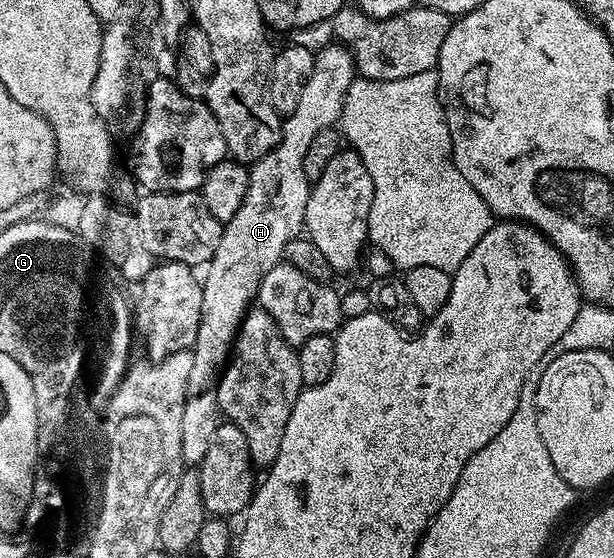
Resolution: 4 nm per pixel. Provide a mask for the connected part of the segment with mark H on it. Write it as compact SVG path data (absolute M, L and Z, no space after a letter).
M333 42L315 53L314 70L302 90L302 98L298 98L298 106L288 116L283 117L278 146L270 154L251 165L248 174L248 189L242 206L234 214L232 220L224 224L224 233L218 242L218 250L214 250L211 260L206 265L208 273L202 276L204 297L202 298L202 314L198 326L196 345L190 350L194 354L194 370L190 370L186 406L182 410L182 454L188 466L199 466L206 458L206 450L210 450L210 438L214 438L214 430L222 423L222 413L216 401L216 385L220 383L220 374L236 340L236 332L244 321L244 314L253 307L257 299L262 278L270 274L274 265L284 260L286 242L301 235L306 214L306 202L310 191L310 181L304 169L306 149L318 134L318 130L336 128L340 123L342 106L346 102L346 94L353 80L357 79L356 59L351 51L339 42Z

